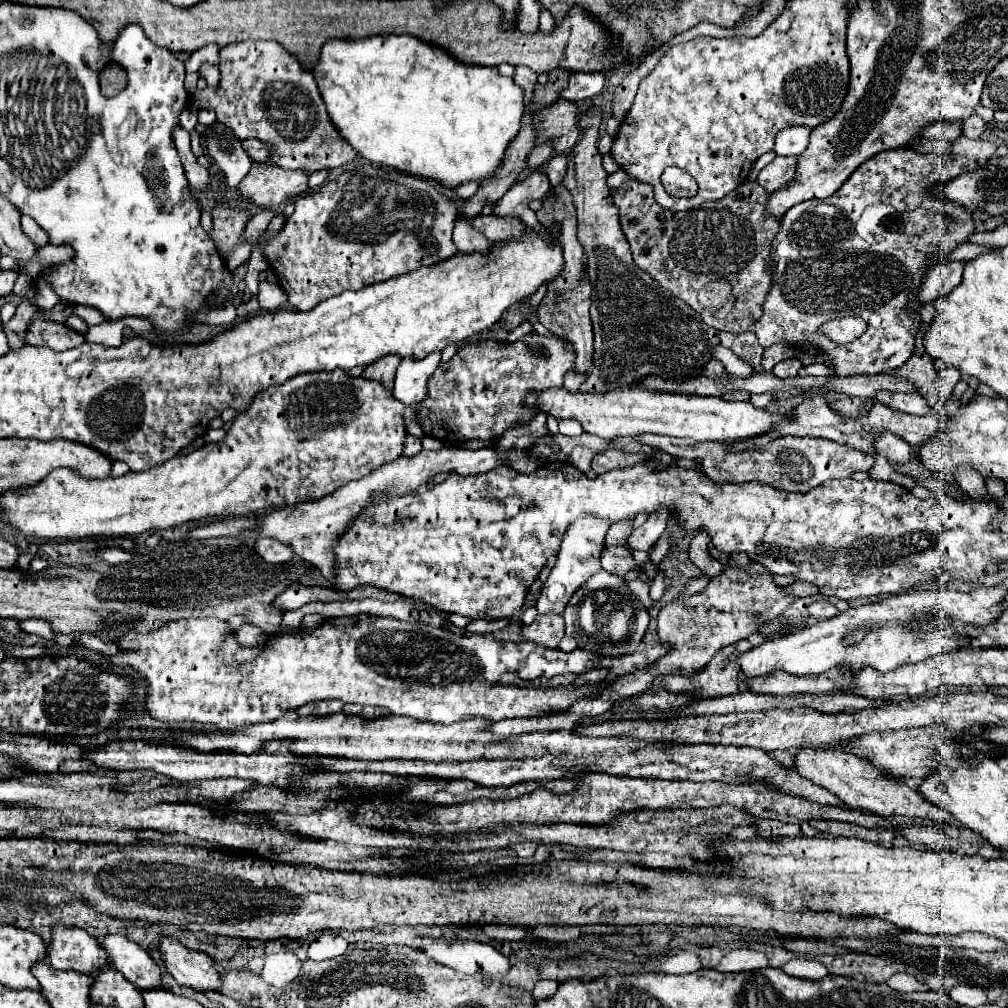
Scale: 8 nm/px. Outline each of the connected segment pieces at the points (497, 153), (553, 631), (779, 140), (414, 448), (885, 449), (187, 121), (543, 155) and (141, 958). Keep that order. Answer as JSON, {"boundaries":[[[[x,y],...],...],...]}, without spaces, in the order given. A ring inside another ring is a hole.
{"boundaries":[[[[372,36],[350,42],[334,40],[322,48],[314,78],[330,120],[360,156],[420,180],[434,180],[450,192],[472,180],[494,178],[510,142],[520,132],[524,92],[512,78],[500,76],[496,68],[452,64],[444,52],[424,48],[424,44],[412,40],[412,36]]],[[[538,614],[530,626],[522,626],[522,634],[542,646],[558,646],[564,636],[564,616],[562,614]]],[[[792,126],[792,128],[780,130],[776,136],[774,152],[778,156],[800,156],[808,146],[810,132],[812,130],[804,128],[804,126]]],[[[408,434],[404,440],[404,456],[416,456],[422,450],[422,442],[416,442],[416,436]]],[[[892,432],[878,434],[878,438],[874,442],[874,450],[880,456],[884,456],[884,458],[888,458],[892,462],[898,462],[898,464],[904,464],[914,456],[914,452],[908,446],[908,442],[904,442],[900,436],[896,436]]],[[[186,108],[186,110],[180,114],[180,124],[182,124],[182,128],[184,128],[184,130],[192,132],[192,130],[194,130],[194,126],[196,126],[196,110]]],[[[546,140],[544,144],[536,146],[536,148],[532,150],[532,156],[528,158],[528,166],[532,168],[532,166],[540,166],[540,164],[548,162],[548,160],[550,160],[550,154],[554,152],[554,148],[552,148],[552,146],[554,146],[554,144],[552,144],[552,140]]],[[[108,934],[102,938],[100,946],[108,952],[112,968],[122,972],[128,982],[138,988],[160,988],[160,966],[156,966],[150,954],[136,942],[118,934]]]]}

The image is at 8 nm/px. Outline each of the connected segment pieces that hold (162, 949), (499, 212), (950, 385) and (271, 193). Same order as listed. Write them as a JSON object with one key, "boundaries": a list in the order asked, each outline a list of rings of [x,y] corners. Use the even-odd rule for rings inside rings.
{"boundaries":[[[[162,936],[158,952],[178,984],[194,990],[220,990],[220,974],[212,968],[212,958],[204,952],[190,950],[172,936]]],[[[532,172],[526,180],[512,184],[512,188],[494,204],[494,216],[510,216],[524,222],[524,226],[538,226],[536,214],[528,208],[532,200],[540,200],[550,190],[550,182],[544,174]]],[[[942,368],[942,370],[938,370],[938,380],[936,380],[936,386],[938,386],[938,396],[940,398],[946,398],[946,396],[950,396],[952,394],[952,390],[954,390],[954,386],[958,384],[958,380],[960,380],[960,372],[958,370],[954,370],[954,368]]],[[[256,162],[238,190],[260,208],[278,208],[308,190],[308,176],[306,170],[284,170],[272,162]]]]}

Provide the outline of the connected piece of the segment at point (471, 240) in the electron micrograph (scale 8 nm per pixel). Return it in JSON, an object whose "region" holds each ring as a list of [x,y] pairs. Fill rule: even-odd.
{"region":[[[458,218],[454,224],[454,232],[452,232],[452,240],[456,244],[456,248],[460,252],[484,252],[488,250],[492,244],[472,228],[472,222],[466,222],[464,218]]]}

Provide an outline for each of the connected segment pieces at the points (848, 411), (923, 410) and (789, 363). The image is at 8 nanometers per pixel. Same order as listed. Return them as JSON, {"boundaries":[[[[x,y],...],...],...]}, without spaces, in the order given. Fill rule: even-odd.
{"boundaries":[[[[840,398],[840,400],[834,400],[830,408],[842,418],[852,420],[852,418],[867,415],[872,404],[874,404],[872,398]]],[[[880,392],[876,396],[878,402],[886,404],[894,412],[912,414],[912,416],[926,416],[930,412],[928,402],[920,394],[898,394],[898,392]]],[[[788,358],[788,360],[784,360],[784,362],[778,362],[772,372],[774,372],[778,378],[792,378],[792,376],[798,376],[798,370],[800,370],[800,368],[802,368],[802,362],[800,362],[800,360]]]]}

